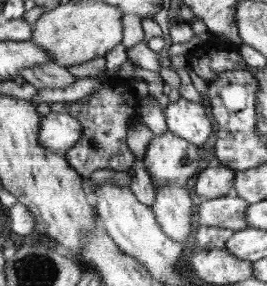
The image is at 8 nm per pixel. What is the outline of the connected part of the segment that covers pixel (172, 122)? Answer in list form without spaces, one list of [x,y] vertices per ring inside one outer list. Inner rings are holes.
[[[181,97],[169,102],[163,113],[167,130],[198,148],[202,147],[212,133],[210,119],[202,103],[194,103]]]

